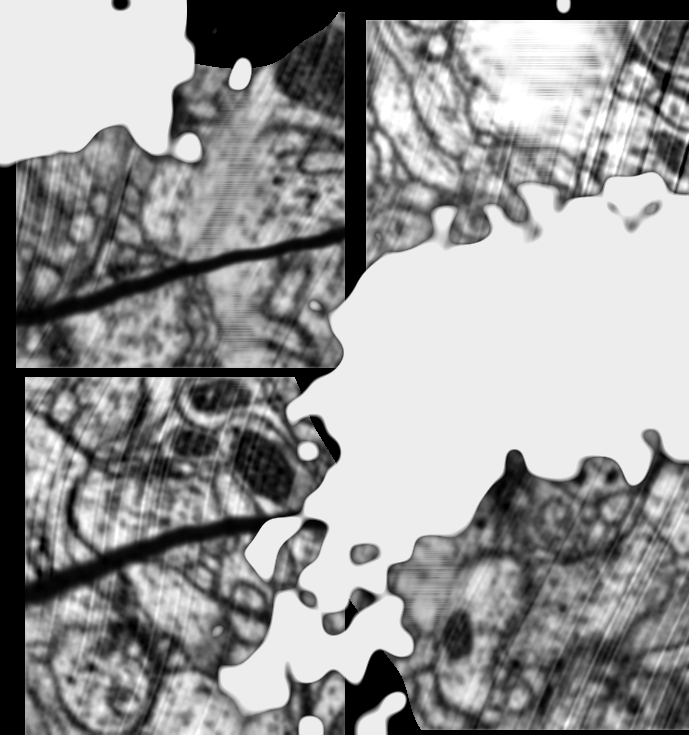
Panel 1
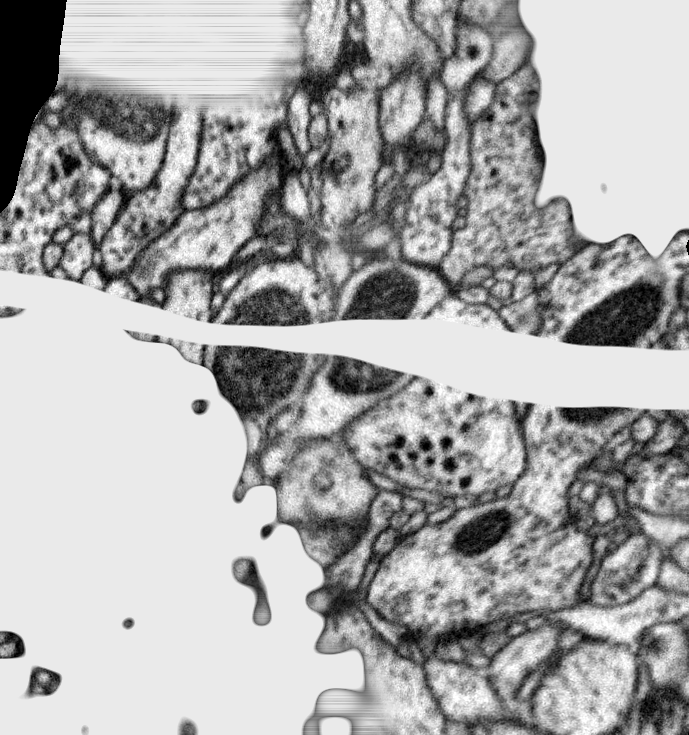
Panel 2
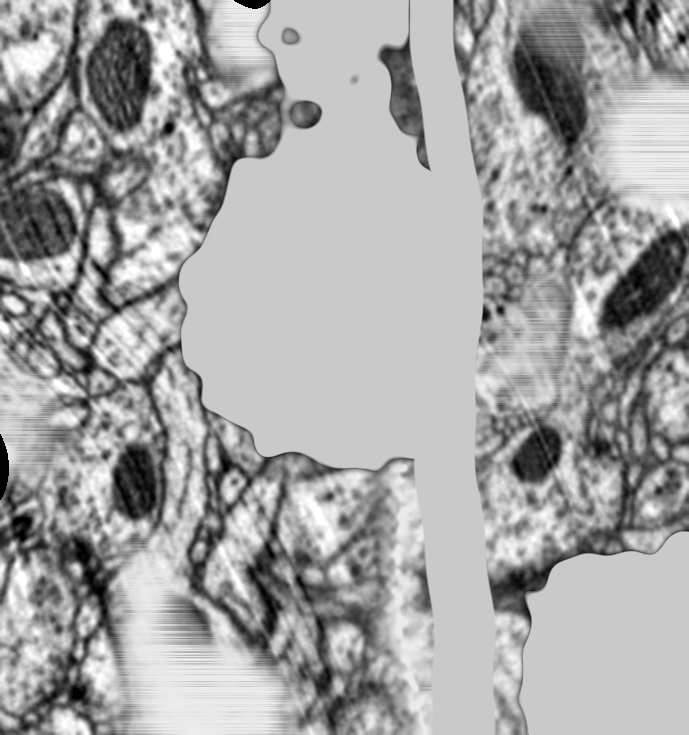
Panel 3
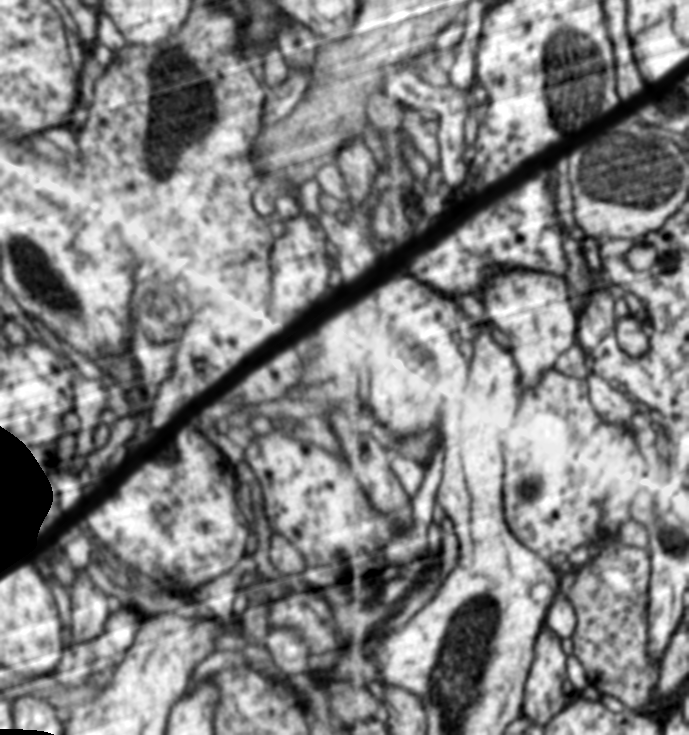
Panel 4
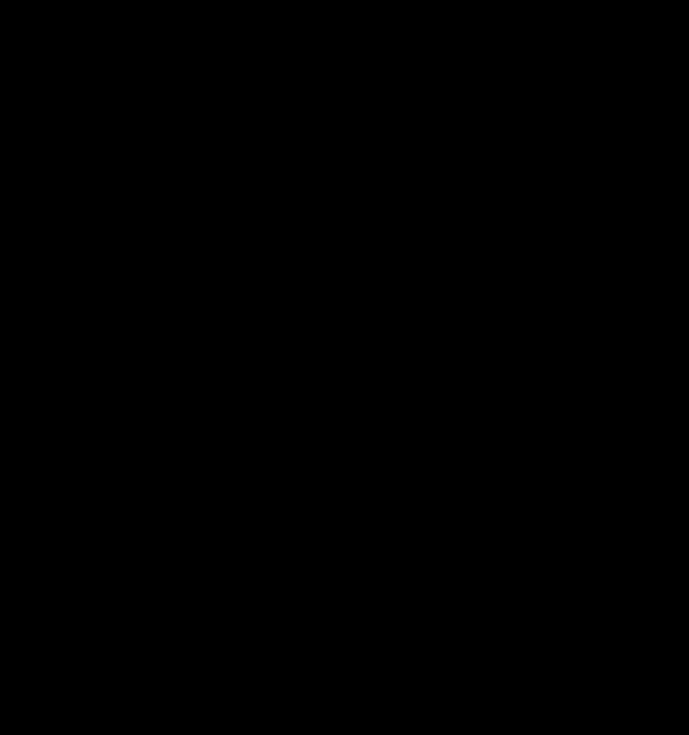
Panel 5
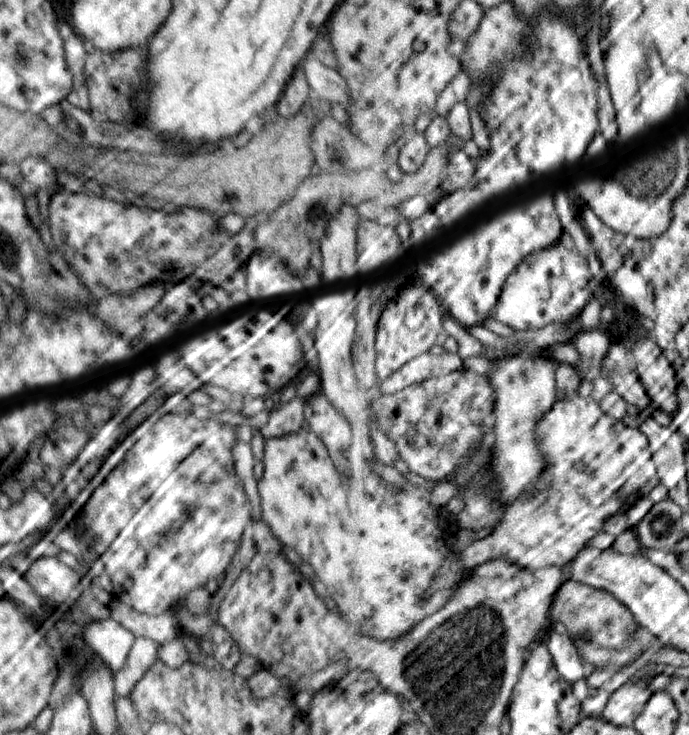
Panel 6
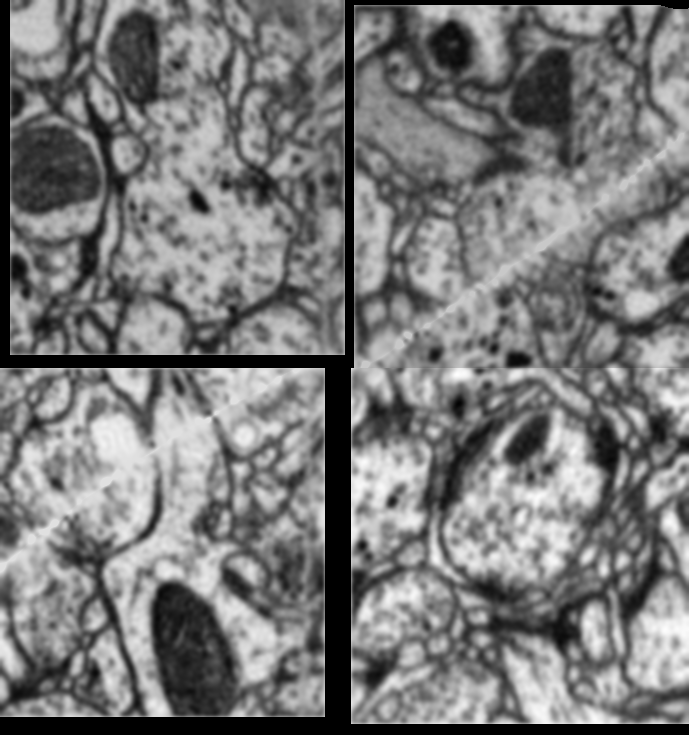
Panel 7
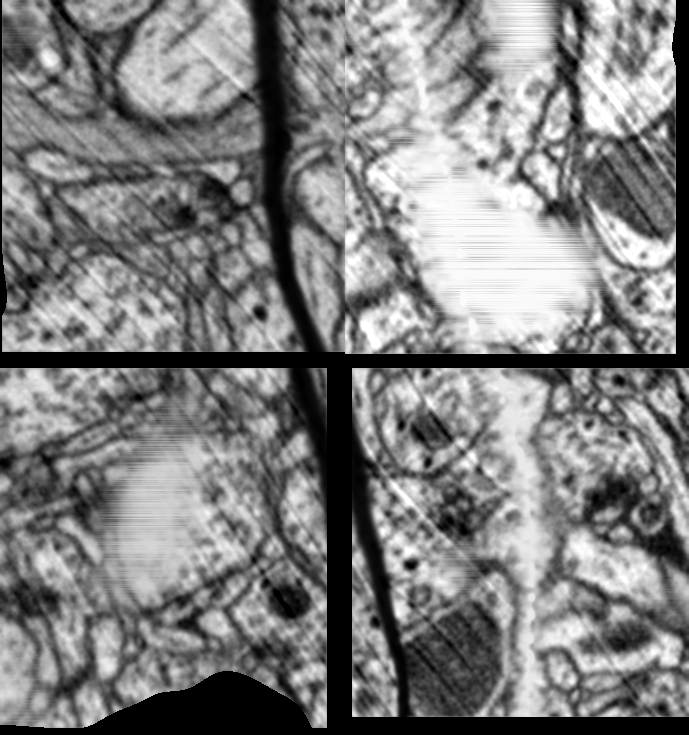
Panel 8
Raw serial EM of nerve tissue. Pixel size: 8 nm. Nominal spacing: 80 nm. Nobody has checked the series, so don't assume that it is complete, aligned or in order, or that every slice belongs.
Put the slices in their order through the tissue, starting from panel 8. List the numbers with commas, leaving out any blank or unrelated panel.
8, 6, 1, 7, 4, 3, 2

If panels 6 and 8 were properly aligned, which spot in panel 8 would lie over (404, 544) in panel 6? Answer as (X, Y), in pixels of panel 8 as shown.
(396, 544)

